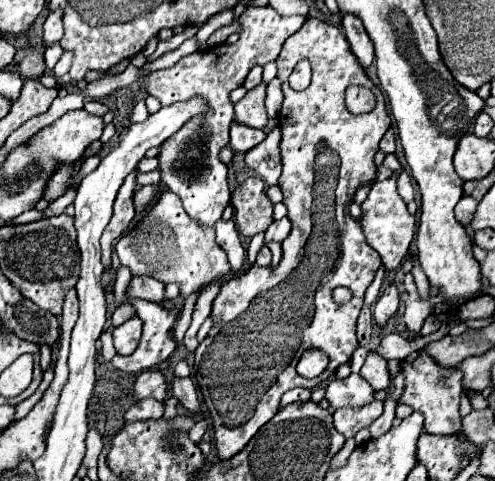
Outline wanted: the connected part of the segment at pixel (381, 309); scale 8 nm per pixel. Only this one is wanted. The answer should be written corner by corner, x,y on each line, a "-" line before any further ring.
389,284
373,304
373,318
377,320
377,324
385,326
385,322
397,312
397,306
399,306
399,290
395,284

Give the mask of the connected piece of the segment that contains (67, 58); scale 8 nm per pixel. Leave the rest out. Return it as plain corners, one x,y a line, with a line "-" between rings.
65,50
65,52
63,52
63,56
59,58
59,62
57,62
57,66
53,68
53,72
55,72
55,76
57,76
57,78
61,78
61,76
65,76
65,74
69,72
69,68
71,68
71,64
73,64
73,52
69,52
69,50

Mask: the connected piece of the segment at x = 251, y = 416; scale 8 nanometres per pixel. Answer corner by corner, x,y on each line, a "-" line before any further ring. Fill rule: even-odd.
307,18
299,32
289,36
283,44
283,50
277,58
279,78
283,82
283,106
279,112
279,124
283,130
281,138
281,158
283,158
283,174
279,178
279,186
283,190
283,204
287,206
293,228
291,234
283,240
283,258
279,266
273,270
271,266
251,266
249,272
241,276
233,276
229,282
221,284
217,298
213,300
213,318
215,324
209,336
195,350
195,376
199,388
205,396
205,404
213,418
215,444
219,458
231,460
237,452
241,452
247,442
259,432
259,428
273,418
279,408
279,400
283,392
293,386
315,388
335,374
339,364
349,362
353,350
357,348
355,322
359,310
363,306
363,296
369,284
375,278
375,272
381,266
381,256
369,248
359,224
349,216
347,208
355,196
355,190
363,184
375,182
373,156
379,150
379,140
391,126
391,118
385,110
385,98
381,90
369,80
357,58
353,56
349,42
343,32
319,18
-
309,60
313,76
311,84
295,92
289,86
289,76
297,62
-
347,86
365,86
377,98
377,104
367,114
351,114
345,106
345,90
-
337,286
347,286
353,292
353,298
347,304
335,304
331,298
331,290
-
305,350
323,350
329,356
329,364
323,374
317,378
303,378
297,374
295,366

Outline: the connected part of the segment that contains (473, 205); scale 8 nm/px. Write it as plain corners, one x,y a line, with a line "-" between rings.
463,196
455,206
455,218
467,228
473,220
475,210
477,210
477,200
473,200
471,196

